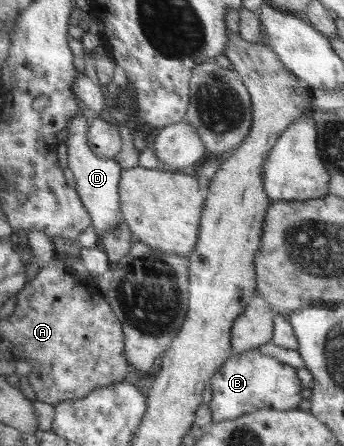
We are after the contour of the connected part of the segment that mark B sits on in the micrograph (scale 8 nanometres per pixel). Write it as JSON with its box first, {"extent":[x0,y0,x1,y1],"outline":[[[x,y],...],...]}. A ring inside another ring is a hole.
{"extent":[208,348,301,423],"outline":[[[258,348],[235,353],[209,380],[212,401],[208,404],[212,412],[212,423],[234,419],[262,409],[292,411],[299,407],[301,382],[296,369],[282,363],[276,357],[263,355]]]}

